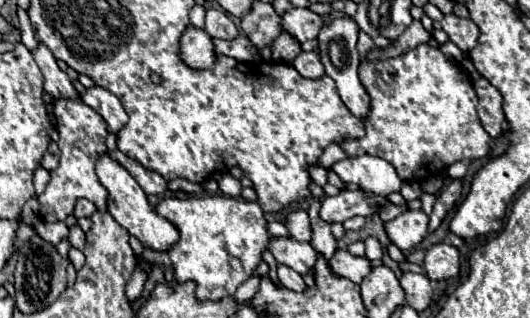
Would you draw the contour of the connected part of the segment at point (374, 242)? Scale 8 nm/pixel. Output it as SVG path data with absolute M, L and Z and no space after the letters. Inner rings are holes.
M368 236L366 238L366 256L370 260L380 260L382 254L384 254L384 248L382 248L380 240L376 236Z

